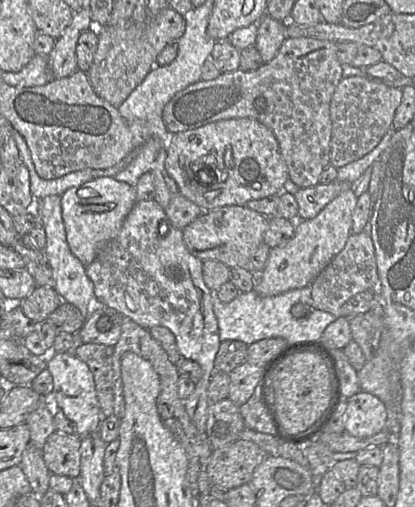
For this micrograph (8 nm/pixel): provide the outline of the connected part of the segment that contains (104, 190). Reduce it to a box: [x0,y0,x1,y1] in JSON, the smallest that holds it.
[61,177,138,267]

